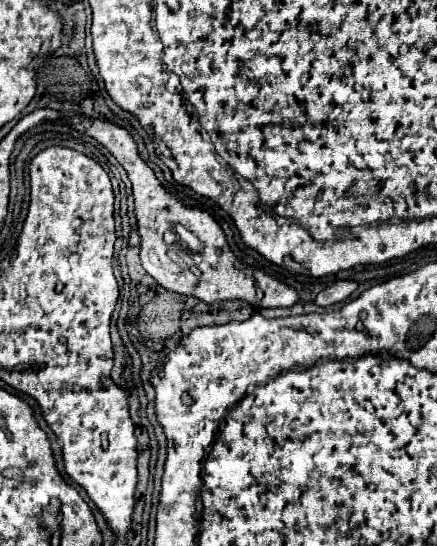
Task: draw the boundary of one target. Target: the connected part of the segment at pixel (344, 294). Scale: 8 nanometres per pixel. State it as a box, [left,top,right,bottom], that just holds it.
[316,280,356,306]

